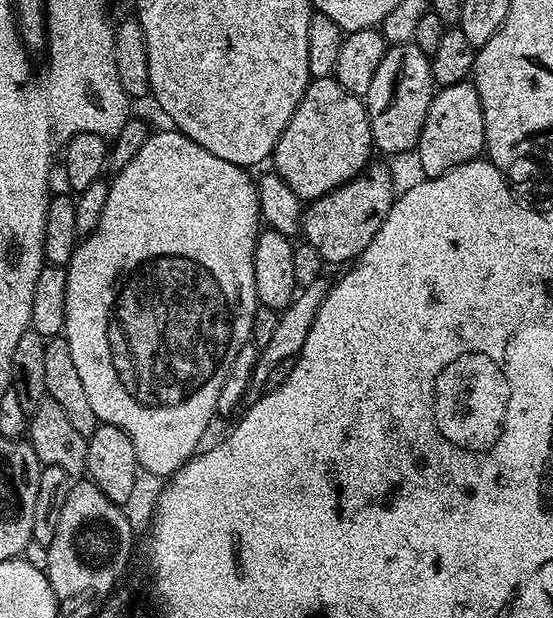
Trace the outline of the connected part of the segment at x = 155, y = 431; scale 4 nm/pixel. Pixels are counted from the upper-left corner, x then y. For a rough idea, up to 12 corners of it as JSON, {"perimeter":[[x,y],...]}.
{"perimeter":[[149,134],[66,268],[96,420],[197,454],[252,338],[260,198]]}

